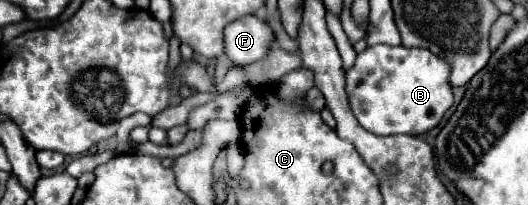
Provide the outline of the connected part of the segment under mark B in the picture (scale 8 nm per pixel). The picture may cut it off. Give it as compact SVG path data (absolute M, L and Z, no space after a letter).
M376 44L358 54L356 64L346 74L348 104L360 122L372 134L424 134L440 124L452 106L452 86L448 84L450 66L424 48L404 48Z

